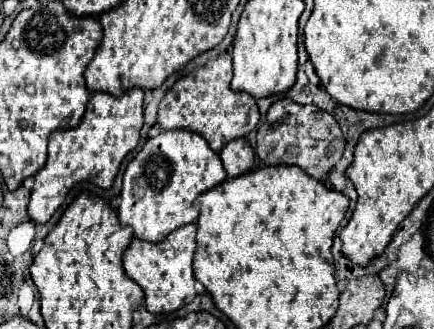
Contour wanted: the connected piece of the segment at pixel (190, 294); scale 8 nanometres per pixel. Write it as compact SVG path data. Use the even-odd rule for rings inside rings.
M184 225L176 231L172 231L164 241L150 243L144 239L134 237L128 249L124 251L124 271L128 277L132 277L144 291L146 309L150 313L172 313L184 305L188 305L196 297L196 277L192 271L192 259L194 259L194 237L196 237L196 225Z

